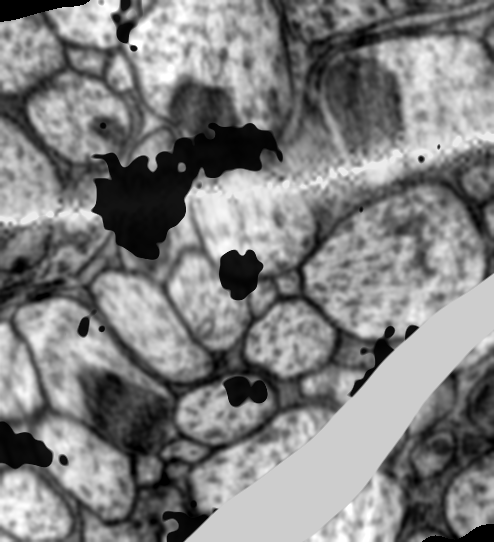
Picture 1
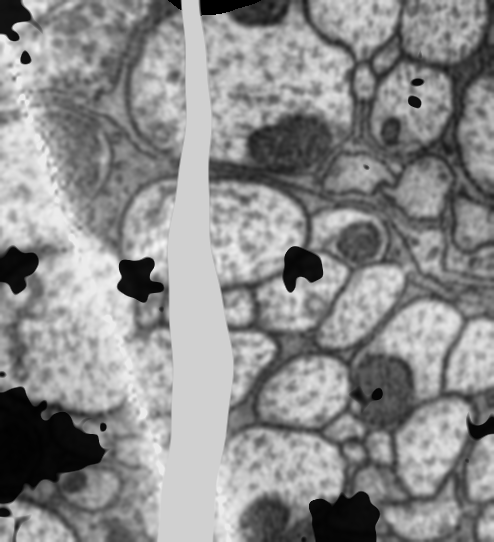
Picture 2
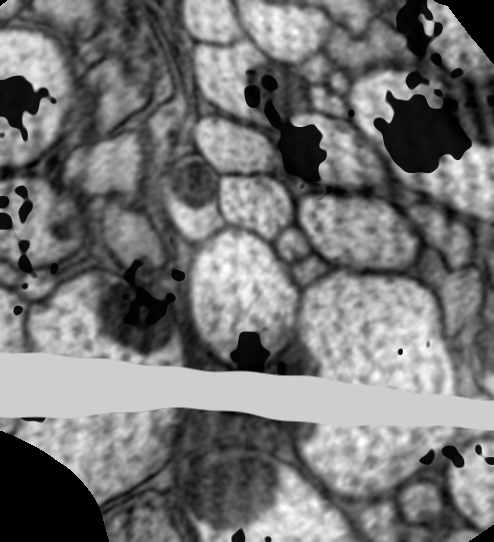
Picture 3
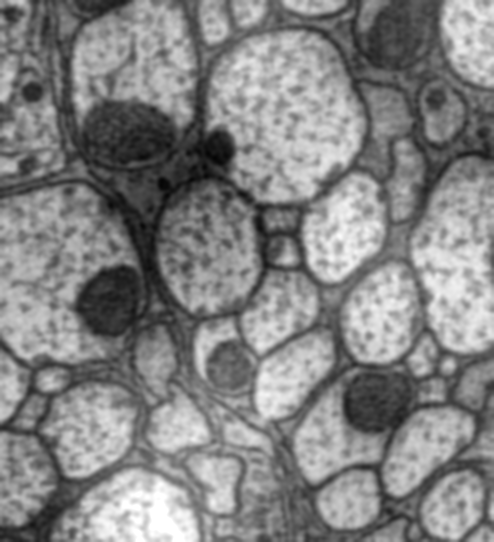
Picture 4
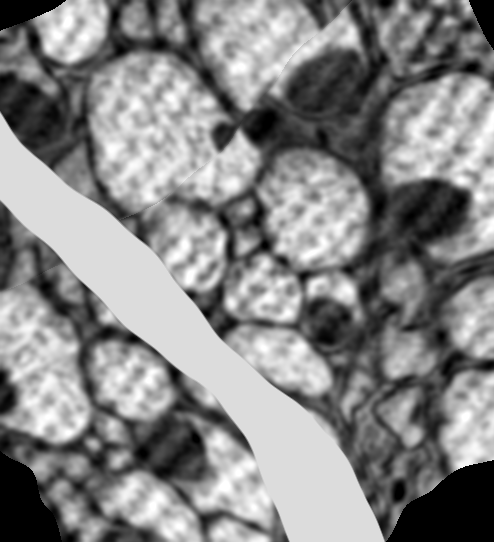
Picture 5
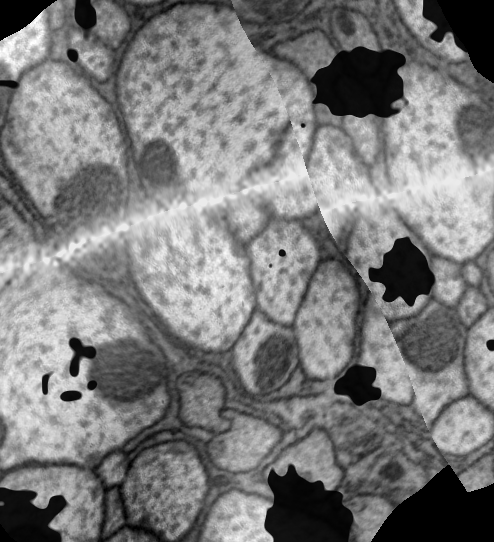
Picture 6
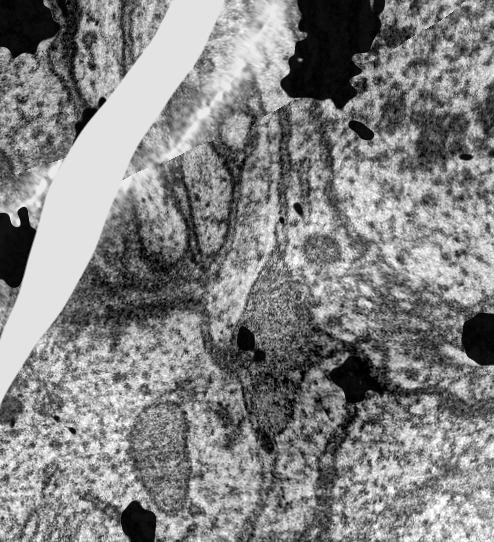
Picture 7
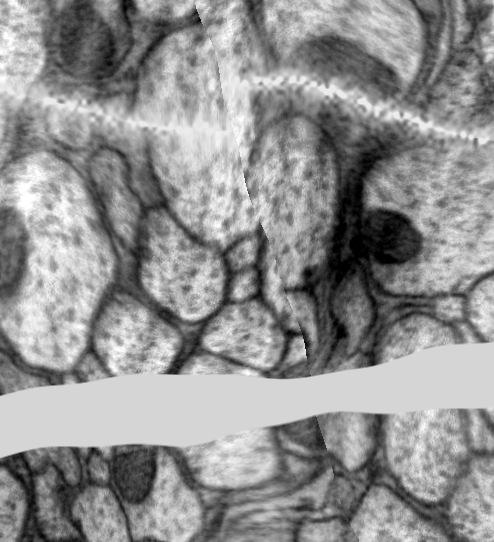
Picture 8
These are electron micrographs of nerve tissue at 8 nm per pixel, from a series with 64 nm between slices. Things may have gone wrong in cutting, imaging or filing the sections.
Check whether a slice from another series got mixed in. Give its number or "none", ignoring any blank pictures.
7

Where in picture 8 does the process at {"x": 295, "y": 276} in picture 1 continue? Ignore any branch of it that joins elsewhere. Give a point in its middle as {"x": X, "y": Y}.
{"x": 241, "y": 258}

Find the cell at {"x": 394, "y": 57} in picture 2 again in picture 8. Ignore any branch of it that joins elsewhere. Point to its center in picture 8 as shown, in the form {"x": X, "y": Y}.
{"x": 482, "y": 437}

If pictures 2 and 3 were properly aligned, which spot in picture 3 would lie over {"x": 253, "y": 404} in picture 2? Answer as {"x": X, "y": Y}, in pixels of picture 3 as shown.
{"x": 378, "y": 191}

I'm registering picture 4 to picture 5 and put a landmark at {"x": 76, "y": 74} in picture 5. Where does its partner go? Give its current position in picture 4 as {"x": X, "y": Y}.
{"x": 332, "y": 25}

